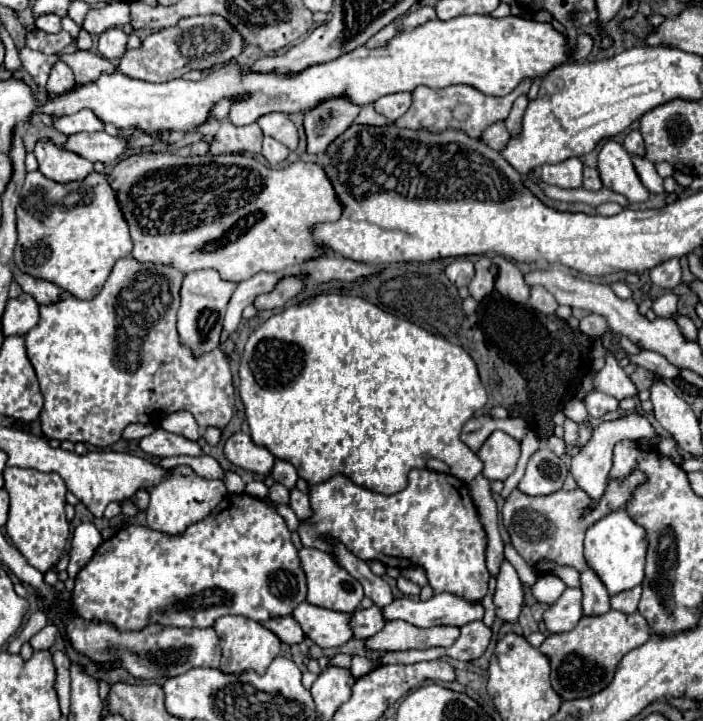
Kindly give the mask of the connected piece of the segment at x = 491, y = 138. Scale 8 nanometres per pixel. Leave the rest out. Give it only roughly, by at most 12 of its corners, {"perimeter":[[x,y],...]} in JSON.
{"perimeter":[[497,122],[481,140],[501,152],[509,144],[509,132]]}

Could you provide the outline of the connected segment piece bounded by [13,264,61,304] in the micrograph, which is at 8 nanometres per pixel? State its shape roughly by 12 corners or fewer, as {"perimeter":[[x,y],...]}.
{"perimeter":[[13,264],[13,278],[39,304],[51,304],[61,288],[21,272]]}

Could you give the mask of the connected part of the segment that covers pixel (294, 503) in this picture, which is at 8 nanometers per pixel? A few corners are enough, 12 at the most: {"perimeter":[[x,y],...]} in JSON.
{"perimeter":[[291,490],[291,510],[299,520],[313,516],[307,494]]}

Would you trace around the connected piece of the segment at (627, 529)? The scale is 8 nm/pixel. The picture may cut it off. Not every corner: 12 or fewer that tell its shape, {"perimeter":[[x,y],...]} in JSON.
{"perimeter":[[627,510],[585,534],[585,558],[611,596],[641,584],[645,528]]}

